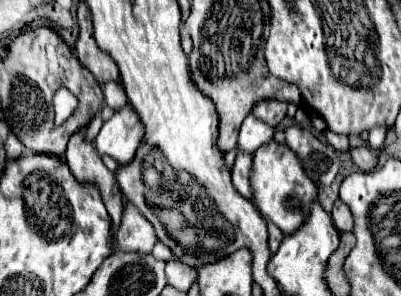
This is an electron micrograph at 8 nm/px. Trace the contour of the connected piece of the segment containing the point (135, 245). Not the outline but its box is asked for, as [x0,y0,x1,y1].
[116,204,158,256]

